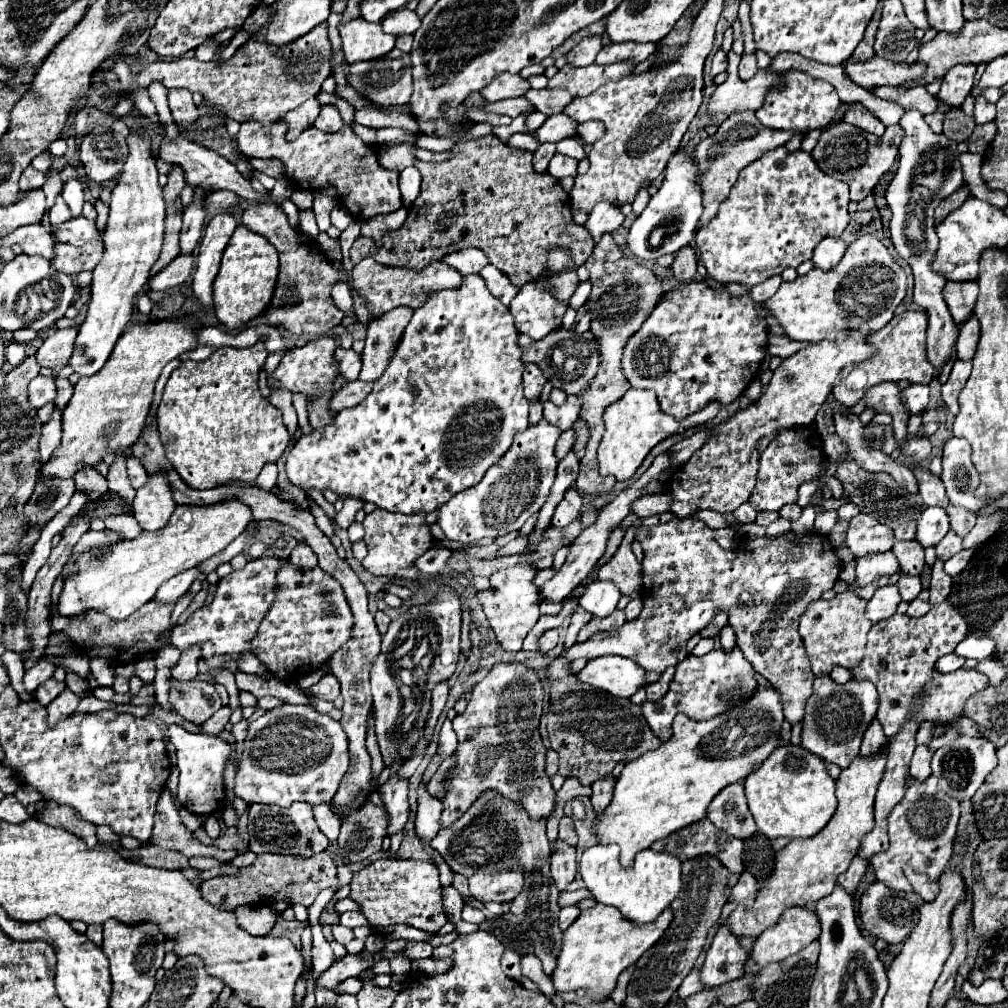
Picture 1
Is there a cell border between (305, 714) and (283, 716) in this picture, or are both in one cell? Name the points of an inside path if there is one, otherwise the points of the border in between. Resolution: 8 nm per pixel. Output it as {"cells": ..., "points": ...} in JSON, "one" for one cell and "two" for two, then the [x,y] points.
{"cells":"one","points":[[287,719]]}

